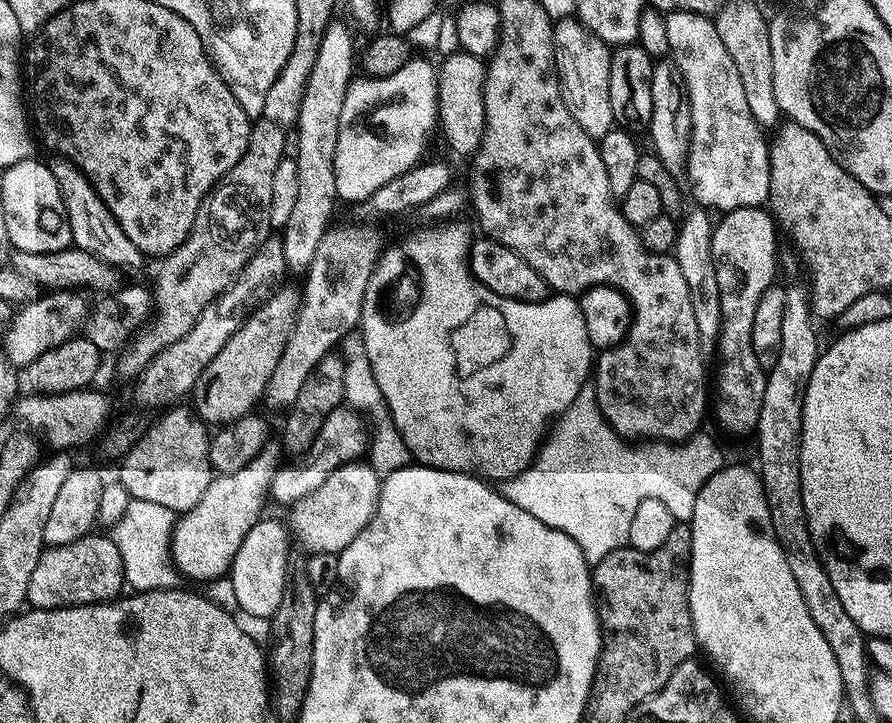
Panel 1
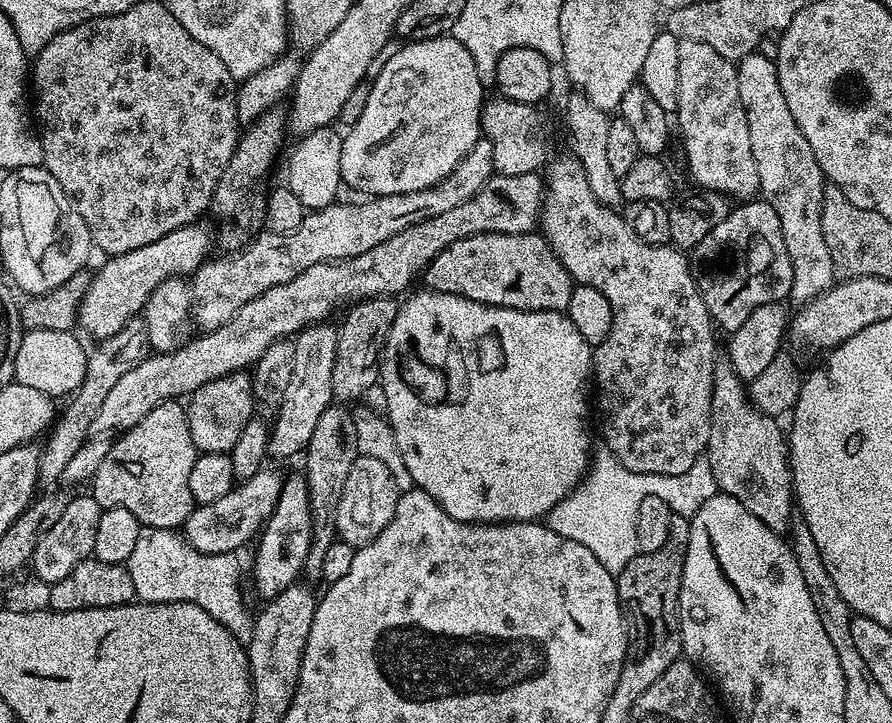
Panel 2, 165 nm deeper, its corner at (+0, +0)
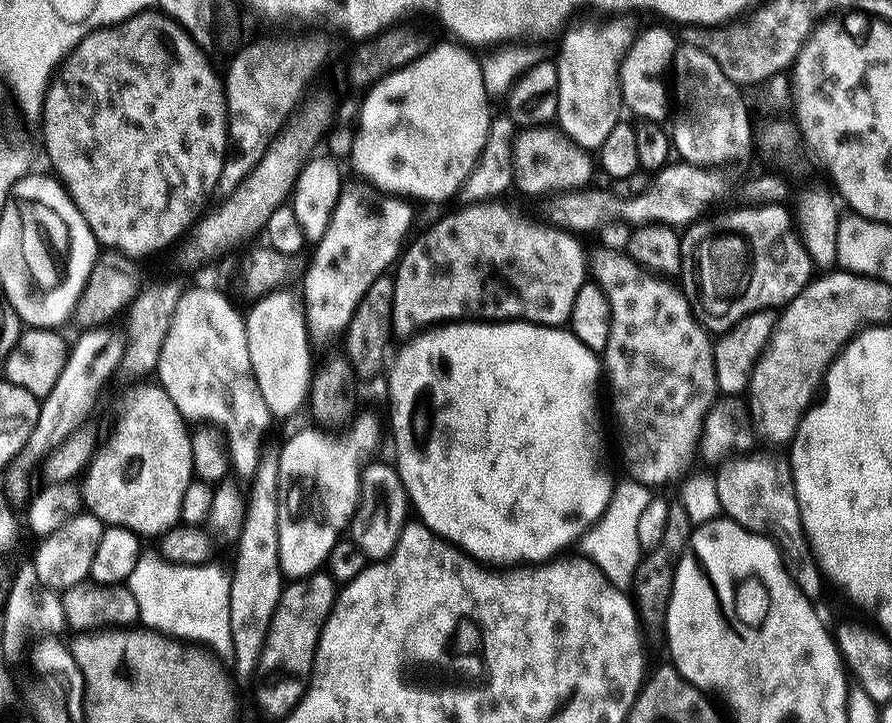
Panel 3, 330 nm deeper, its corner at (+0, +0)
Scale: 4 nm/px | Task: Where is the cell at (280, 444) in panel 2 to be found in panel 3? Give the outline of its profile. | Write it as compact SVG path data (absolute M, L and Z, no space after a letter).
M352 178L341 187L326 234L315 241L316 253L304 272L302 297L309 336L343 333L370 284L399 261L412 228L408 204L407 199L381 192L360 178Z

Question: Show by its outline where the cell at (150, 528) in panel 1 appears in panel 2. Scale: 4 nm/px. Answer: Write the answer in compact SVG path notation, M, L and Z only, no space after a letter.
M141 527L126 567L134 582L137 601L165 604L189 600L222 622L222 626L246 646L250 638L254 638L254 626L253 617L244 609L244 596L240 593L240 558L235 552L202 554L179 531L170 528Z

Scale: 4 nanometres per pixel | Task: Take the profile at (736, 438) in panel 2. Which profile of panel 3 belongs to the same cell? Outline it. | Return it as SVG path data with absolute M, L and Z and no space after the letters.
M744 456L741 460L732 460L724 465L720 473L715 473L716 490L714 493L715 503L721 508L723 515L729 520L738 522L746 530L756 532L760 536L767 536L784 558L784 565L788 567L790 578L802 594L813 602L819 601L826 585L826 576L820 570L816 558L812 554L812 547L808 544L808 536L800 524L800 511L798 510L798 498L792 481L792 469L787 463L780 460L771 460L768 456Z

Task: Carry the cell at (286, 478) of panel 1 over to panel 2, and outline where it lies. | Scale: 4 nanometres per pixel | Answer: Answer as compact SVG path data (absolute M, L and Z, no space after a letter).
M265 466L258 470L258 474L237 483L230 494L218 498L218 502L196 504L182 525L184 539L202 554L239 553L243 544L253 543L271 518L274 506L278 506L284 481L283 475L279 476L271 466Z

